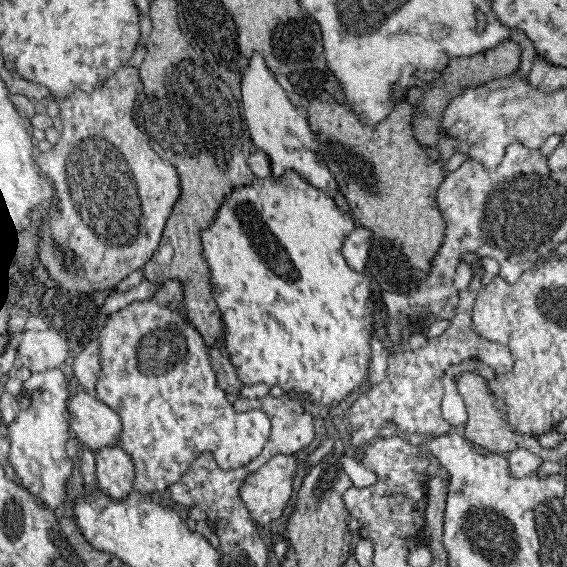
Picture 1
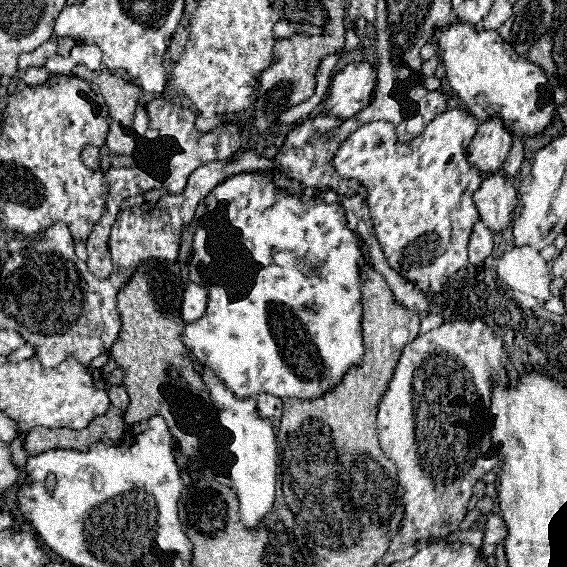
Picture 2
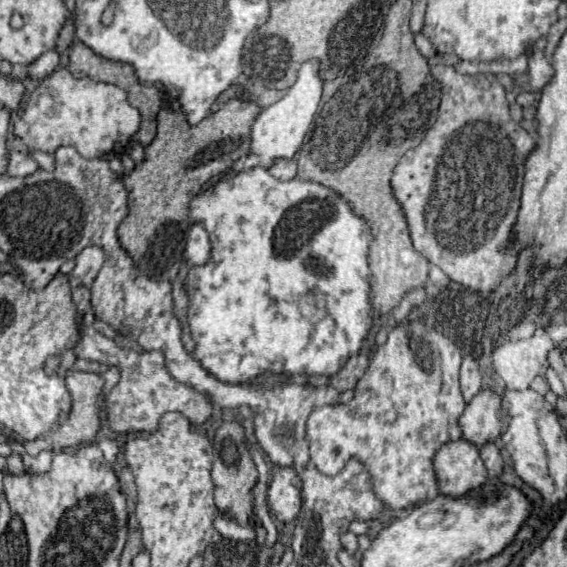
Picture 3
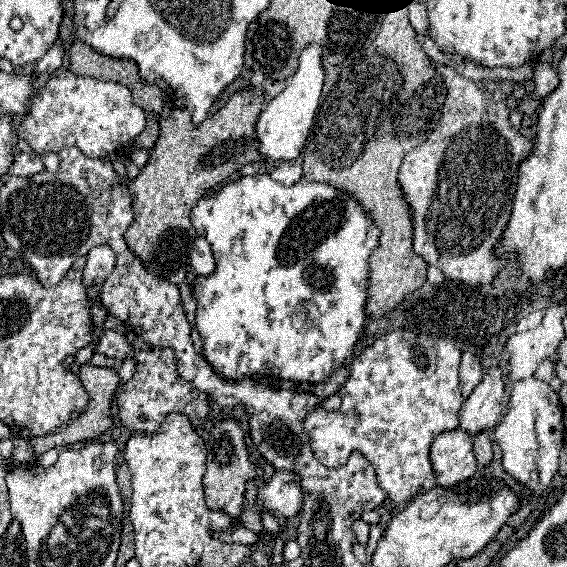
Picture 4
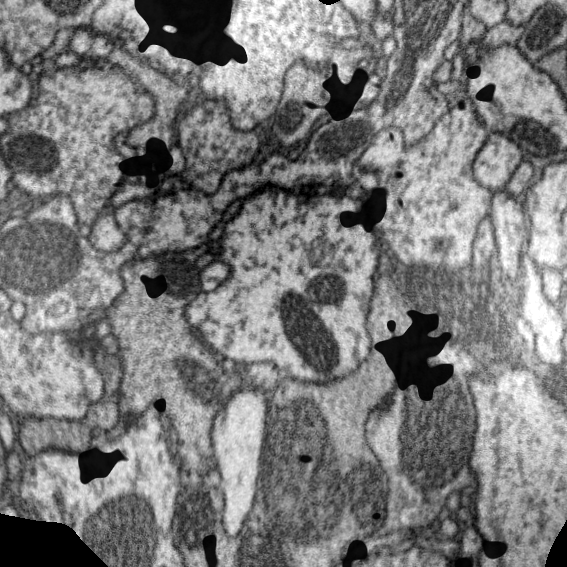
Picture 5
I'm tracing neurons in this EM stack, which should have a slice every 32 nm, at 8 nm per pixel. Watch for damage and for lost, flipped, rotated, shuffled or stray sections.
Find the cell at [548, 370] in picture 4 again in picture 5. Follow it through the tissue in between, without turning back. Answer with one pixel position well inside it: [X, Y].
[552, 283]

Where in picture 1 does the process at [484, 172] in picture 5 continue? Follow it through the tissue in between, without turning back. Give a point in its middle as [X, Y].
[115, 469]

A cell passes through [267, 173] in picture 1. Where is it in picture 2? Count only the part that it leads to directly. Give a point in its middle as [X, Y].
[270, 408]

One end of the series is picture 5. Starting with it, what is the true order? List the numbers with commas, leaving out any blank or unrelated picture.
5, 4, 3, 2, 1

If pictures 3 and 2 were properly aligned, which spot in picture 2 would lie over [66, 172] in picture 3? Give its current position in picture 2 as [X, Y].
[55, 345]

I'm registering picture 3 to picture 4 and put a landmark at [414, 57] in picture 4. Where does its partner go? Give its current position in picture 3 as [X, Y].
[413, 61]

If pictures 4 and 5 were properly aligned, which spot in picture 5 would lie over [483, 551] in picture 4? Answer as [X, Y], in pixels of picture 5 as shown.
[558, 83]

